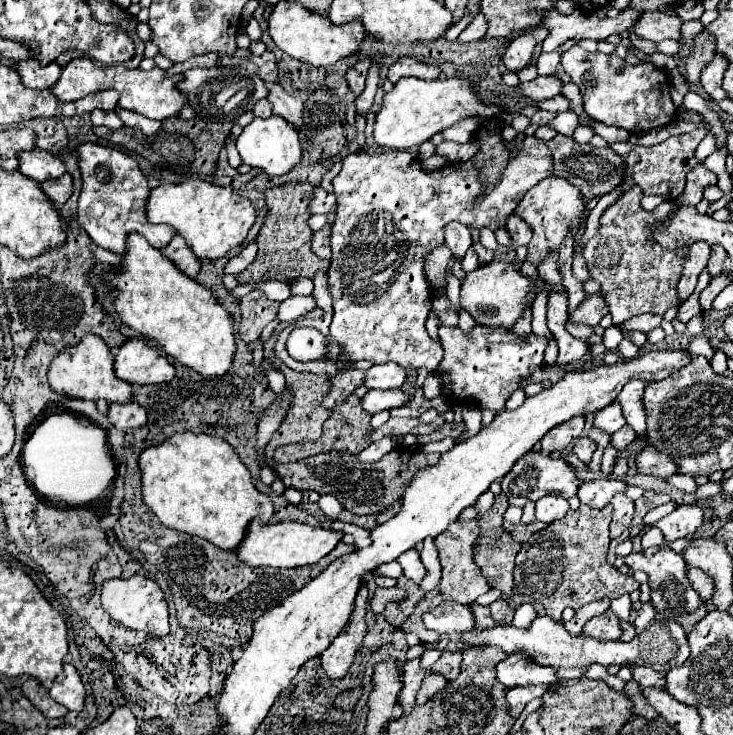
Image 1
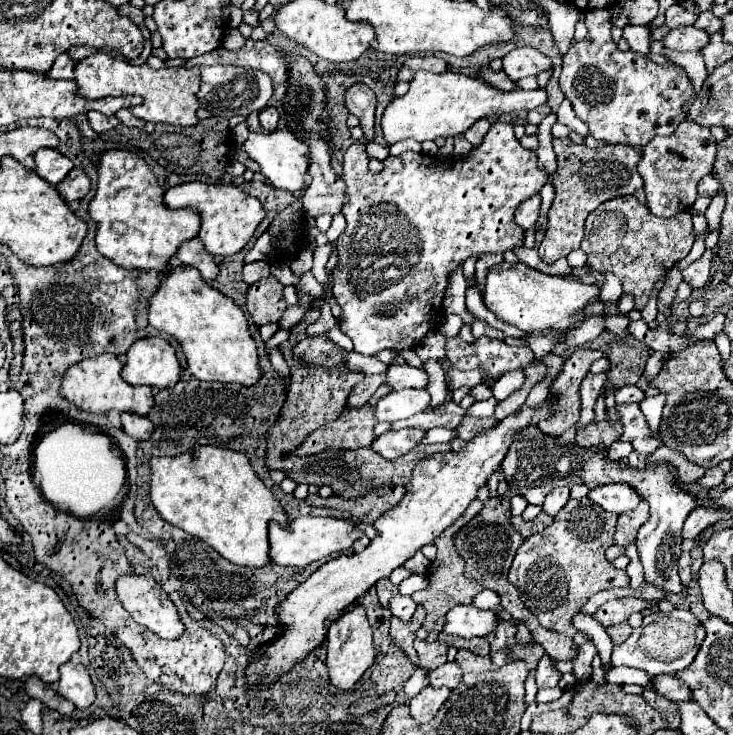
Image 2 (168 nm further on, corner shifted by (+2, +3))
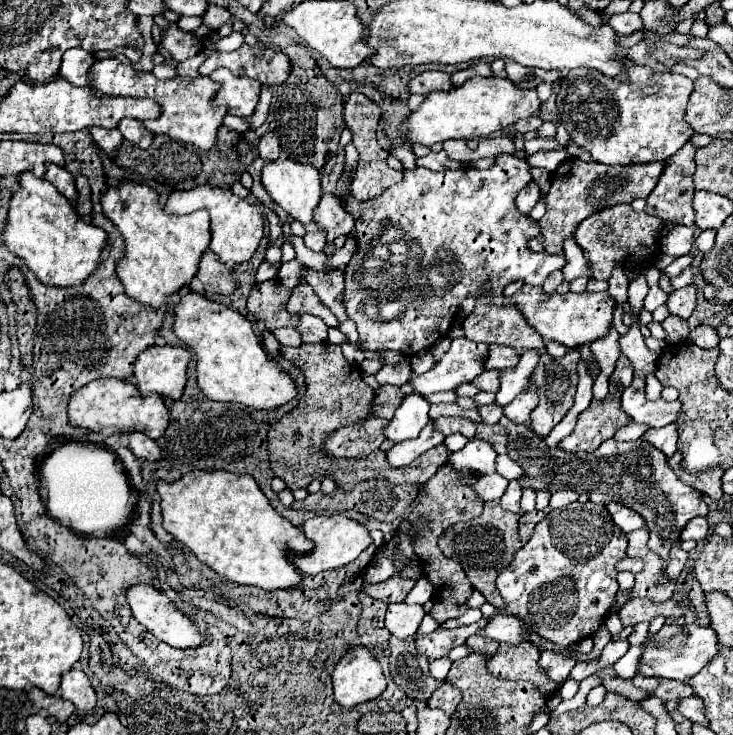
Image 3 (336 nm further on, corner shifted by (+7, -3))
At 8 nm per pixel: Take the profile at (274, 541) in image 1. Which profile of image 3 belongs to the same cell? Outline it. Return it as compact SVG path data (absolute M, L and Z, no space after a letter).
M334 514L334 516L314 516L310 520L306 520L300 530L314 542L314 548L310 552L288 552L288 560L302 572L302 574L318 574L322 570L330 570L330 568L340 568L348 562L354 562L360 552L372 544L372 538L368 534L368 530L364 526L360 526L358 522L342 516L342 514Z

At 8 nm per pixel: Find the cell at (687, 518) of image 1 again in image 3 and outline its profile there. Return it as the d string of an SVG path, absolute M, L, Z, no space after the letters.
M694 518L686 524L686 528L682 530L680 538L682 540L704 540L708 536L708 530L710 530L710 524L706 518Z

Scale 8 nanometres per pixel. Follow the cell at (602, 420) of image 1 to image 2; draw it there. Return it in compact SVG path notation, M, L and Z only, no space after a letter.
M627 384L627 386L619 388L619 390L617 390L617 394L615 394L617 404L625 404L625 402L641 404L641 402L643 402L643 398L645 398L645 392L643 392L643 390L639 390L639 388L637 388L637 386L633 386L633 384Z

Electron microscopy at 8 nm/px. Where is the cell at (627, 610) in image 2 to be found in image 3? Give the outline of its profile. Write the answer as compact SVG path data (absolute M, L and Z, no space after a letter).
M634 598L628 600L622 610L618 612L620 622L624 626L634 626L638 622L650 622L654 616L666 616L666 618L678 618L684 612L680 610L678 602L674 598L666 600L666 602L652 602L652 600L642 600L642 598Z

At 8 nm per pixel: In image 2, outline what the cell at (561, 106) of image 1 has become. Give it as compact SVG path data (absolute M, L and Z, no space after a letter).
M417 72L411 88L405 96L397 96L383 112L381 118L381 128L383 128L383 138L387 144L395 144L405 138L413 138L417 142L425 140L435 140L439 136L449 138L449 136L459 136L467 128L471 128L477 120L481 118L491 118L497 114L509 114L509 112L519 112L519 110L533 110L541 104L547 102L545 90L511 90L503 92L487 82L461 74L461 72L443 72L443 74L433 74L433 72Z

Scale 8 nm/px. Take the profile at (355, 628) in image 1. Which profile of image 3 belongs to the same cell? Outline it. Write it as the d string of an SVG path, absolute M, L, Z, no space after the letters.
M352 646L332 672L334 700L352 708L368 702L386 690L386 680L376 658L364 646Z

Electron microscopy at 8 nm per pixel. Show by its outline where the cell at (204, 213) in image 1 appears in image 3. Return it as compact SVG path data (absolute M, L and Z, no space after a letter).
M198 186L192 190L174 190L168 196L164 208L170 214L188 214L198 208L208 210L210 234L212 234L210 250L214 250L214 254L218 256L218 260L222 260L222 264L226 264L226 268L234 268L236 264L250 260L264 234L264 216L262 216L260 206L254 206L254 204L238 198L236 194L230 192L230 188Z

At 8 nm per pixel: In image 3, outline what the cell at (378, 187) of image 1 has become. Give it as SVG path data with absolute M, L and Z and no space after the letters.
M498 154L494 160L494 166L486 170L468 166L460 170L434 172L416 166L414 170L404 170L402 182L386 188L382 196L372 200L356 200L350 184L352 174L342 172L338 192L340 196L346 196L346 204L350 204L346 210L350 210L356 220L354 232L350 234L358 246L356 254L344 268L342 304L348 318L356 322L358 348L376 352L396 350L406 356L414 356L444 336L444 320L448 320L450 328L458 314L460 300L468 294L478 296L484 284L494 294L496 306L516 307L516 302L502 294L506 284L522 280L527 285L541 286L550 272L564 268L566 258L562 254L536 254L528 248L528 242L541 234L540 224L520 214L514 204L516 194L532 182L528 162L514 154Z

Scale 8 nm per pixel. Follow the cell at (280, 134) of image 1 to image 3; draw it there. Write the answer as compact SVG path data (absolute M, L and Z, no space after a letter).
M278 158L274 162L266 162L262 168L262 186L268 190L268 194L272 196L272 200L282 206L292 218L300 220L302 224L310 224L314 222L314 208L322 196L322 188L320 188L320 172L310 166L310 164L298 164L296 160L290 158Z

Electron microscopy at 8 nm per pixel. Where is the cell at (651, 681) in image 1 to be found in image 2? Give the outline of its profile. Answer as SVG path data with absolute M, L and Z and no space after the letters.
M655 676L655 680L653 680L653 686L655 686L655 690L661 694L661 696L665 696L665 698L669 698L669 700L675 700L675 702L683 702L683 700L693 700L693 694L691 694L691 690L689 690L689 686L685 684L685 682L681 682L679 678L675 678L675 676Z

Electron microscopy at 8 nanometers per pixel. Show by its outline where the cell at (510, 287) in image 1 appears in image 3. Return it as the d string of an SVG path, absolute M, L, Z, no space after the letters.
M522 286L512 296L512 300L516 302L516 308L522 312L522 316L526 316L530 328L534 328L544 340L554 340L566 348L580 348L596 338L602 338L610 328L614 312L614 300L608 292L546 294L540 286Z

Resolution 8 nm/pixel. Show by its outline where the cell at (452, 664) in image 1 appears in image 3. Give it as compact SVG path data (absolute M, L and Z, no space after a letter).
M444 680L442 688L436 688L434 696L430 696L428 706L430 708L440 708L450 716L456 710L460 700L462 700L462 692L458 692L458 688L454 688L448 680Z

